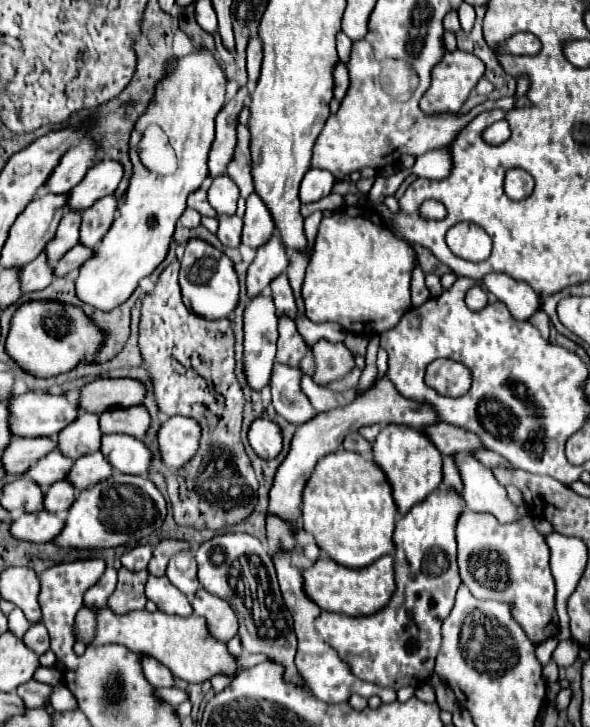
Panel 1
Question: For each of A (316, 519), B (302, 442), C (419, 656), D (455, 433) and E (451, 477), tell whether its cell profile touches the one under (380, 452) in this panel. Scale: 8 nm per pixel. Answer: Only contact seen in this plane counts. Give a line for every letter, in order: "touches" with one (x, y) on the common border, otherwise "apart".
A: touches (389, 484)
B: touches (403, 424)
C: touches (421, 501)
D: touches (433, 443)
E: touches (442, 470)

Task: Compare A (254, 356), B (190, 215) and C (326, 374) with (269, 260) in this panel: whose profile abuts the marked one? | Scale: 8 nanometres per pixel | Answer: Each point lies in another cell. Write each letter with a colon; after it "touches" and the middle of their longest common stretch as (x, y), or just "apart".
A: touches (257, 294)
B: apart
C: apart

